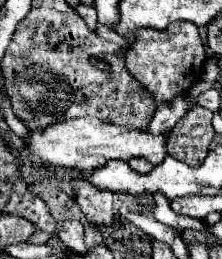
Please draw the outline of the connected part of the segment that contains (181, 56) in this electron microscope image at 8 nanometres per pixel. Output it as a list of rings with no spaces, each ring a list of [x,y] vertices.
[[[176,21],[164,31],[140,31],[136,45],[132,45],[132,49],[126,53],[128,73],[154,97],[156,105],[164,105],[176,97],[188,95],[194,79],[202,77],[204,61],[204,41],[198,33],[198,27],[188,21]]]

